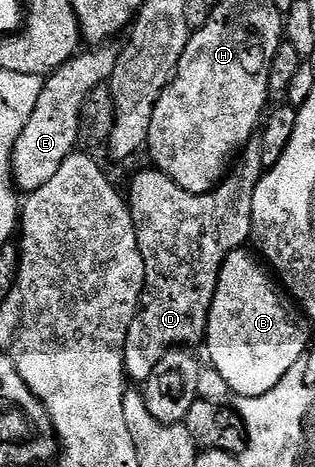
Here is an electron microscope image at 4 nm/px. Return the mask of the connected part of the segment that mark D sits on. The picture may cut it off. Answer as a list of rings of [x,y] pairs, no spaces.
[[[157,167],[149,168],[135,175],[128,192],[146,272],[142,304],[128,331],[125,347],[126,375],[131,382],[138,381],[134,383],[145,383],[152,375],[152,367],[170,349],[205,338],[206,320],[224,259],[251,240],[252,227],[252,205],[246,205],[246,213],[234,213],[234,209],[218,205],[218,197],[226,193],[224,183],[215,185],[209,193],[189,193]]]

